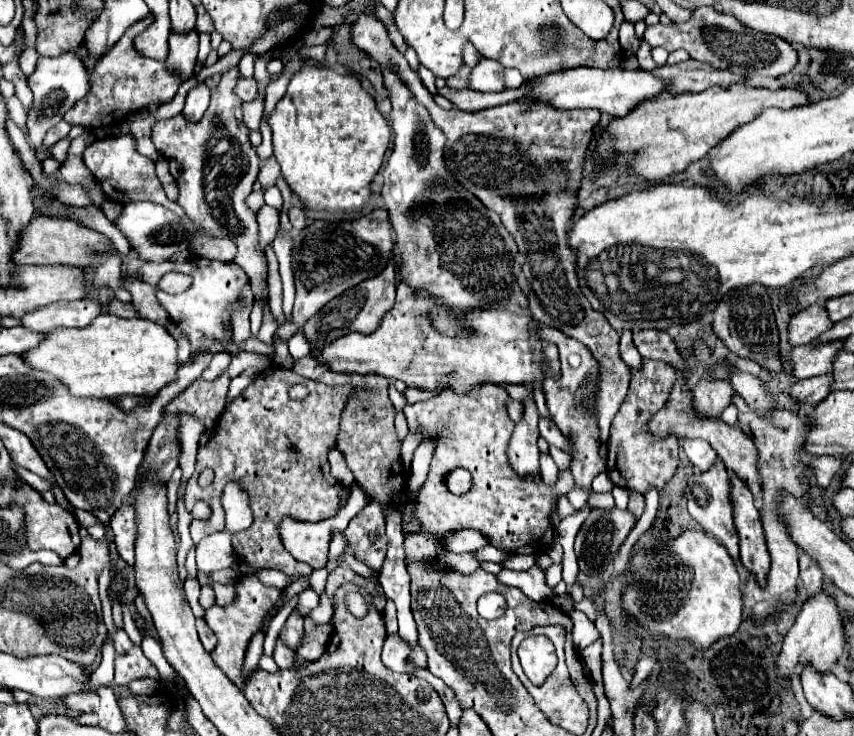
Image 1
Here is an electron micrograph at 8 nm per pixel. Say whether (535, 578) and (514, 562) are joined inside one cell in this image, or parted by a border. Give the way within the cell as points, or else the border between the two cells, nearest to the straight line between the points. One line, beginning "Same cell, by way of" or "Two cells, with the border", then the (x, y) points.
Two cells, with the border (504, 568), (513, 571), (526, 571), (527, 569), (530, 569), (531, 567), (533, 567), (533, 565), (536, 564)

